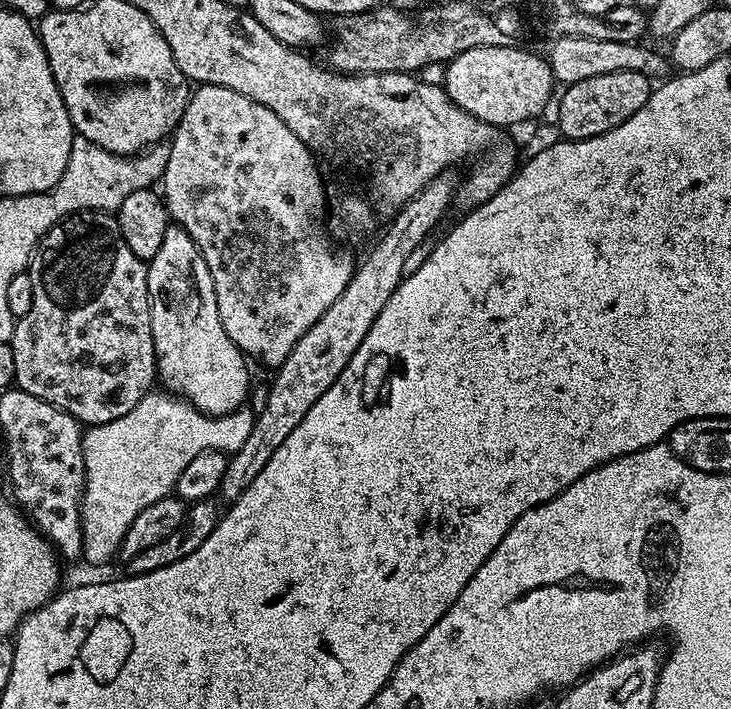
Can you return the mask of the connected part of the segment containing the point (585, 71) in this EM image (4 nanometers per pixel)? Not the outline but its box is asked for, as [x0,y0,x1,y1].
[546,36,670,86]

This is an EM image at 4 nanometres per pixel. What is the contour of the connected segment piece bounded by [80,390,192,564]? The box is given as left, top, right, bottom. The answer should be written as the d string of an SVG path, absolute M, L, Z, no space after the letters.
M149 391L147 396L140 399L138 406L134 406L134 410L130 410L130 414L122 414L122 418L114 418L114 422L91 425L82 438L82 458L84 459L84 496L80 500L80 525L84 531L82 556L92 564L104 564L111 556L115 557L120 551L120 543L126 530L130 530L130 522L134 522L134 518L138 518L138 514L142 510L146 510L146 506L150 506L150 502L158 502L158 498L168 495L164 491L164 460L152 460L152 456L140 456L140 460L132 460L132 444L164 444L164 440L188 440L188 416L192 416L192 412L188 412L188 403L183 399L172 394L165 394L163 391L160 391L161 393L156 391Z

